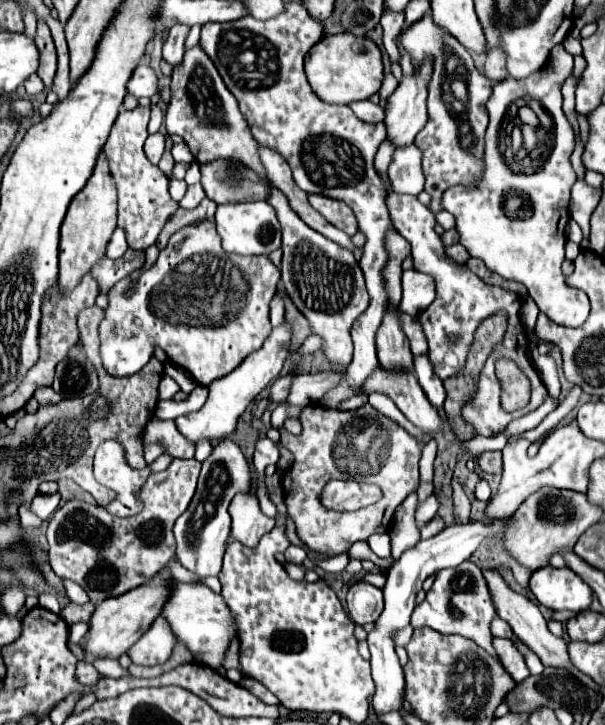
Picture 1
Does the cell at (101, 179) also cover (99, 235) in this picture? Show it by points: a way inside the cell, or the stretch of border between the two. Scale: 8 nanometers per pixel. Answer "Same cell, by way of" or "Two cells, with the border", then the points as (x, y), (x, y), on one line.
Same cell, by way of (100, 207)

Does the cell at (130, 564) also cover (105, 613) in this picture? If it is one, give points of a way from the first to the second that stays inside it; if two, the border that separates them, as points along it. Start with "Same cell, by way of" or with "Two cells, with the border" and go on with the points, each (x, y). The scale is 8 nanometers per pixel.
Two cells, with the border (97, 606), (111, 597), (118, 597), (123, 595), (123, 593), (127, 593), (127, 591), (135, 590), (135, 587), (141, 586)

